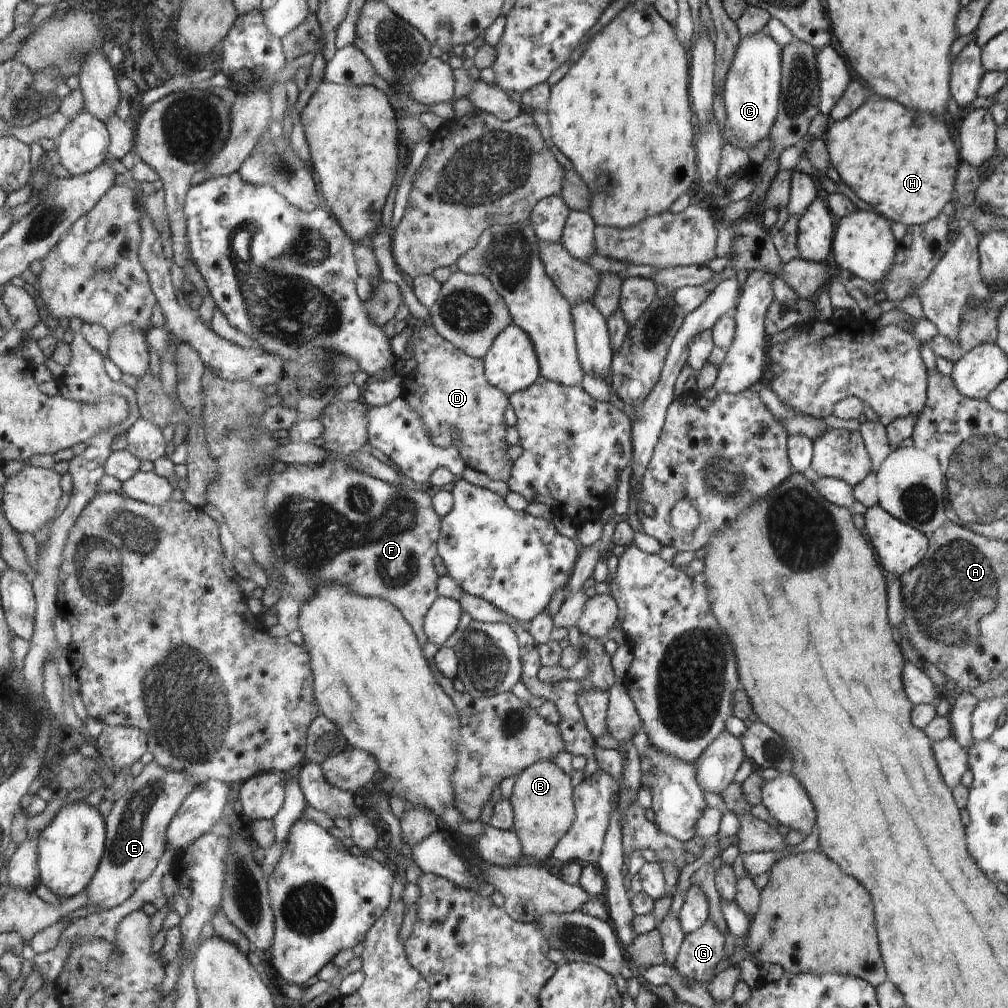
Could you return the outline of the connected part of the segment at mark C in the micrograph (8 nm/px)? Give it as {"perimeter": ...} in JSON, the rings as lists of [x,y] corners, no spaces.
{"perimeter":[[[764,30],[740,38],[736,54],[728,70],[722,96],[724,97],[727,125],[740,144],[756,146],[771,134],[772,124],[779,114],[782,93],[782,49]]]}

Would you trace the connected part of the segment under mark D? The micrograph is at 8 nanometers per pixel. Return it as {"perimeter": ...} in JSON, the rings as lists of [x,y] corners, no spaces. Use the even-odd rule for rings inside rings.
{"perimeter":[[[413,322],[412,352],[416,368],[401,380],[401,396],[420,416],[432,444],[440,448],[453,446],[452,438],[456,432],[458,440],[455,446],[465,466],[486,474],[492,480],[507,482],[514,468],[506,443],[509,426],[504,422],[510,397],[488,382],[484,359],[475,359],[452,346],[430,322],[425,325]]]}

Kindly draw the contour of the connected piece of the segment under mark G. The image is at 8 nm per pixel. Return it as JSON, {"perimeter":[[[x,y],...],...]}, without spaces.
{"perimeter":[[[708,918],[696,932],[684,936],[672,968],[688,982],[708,986],[718,969],[725,964],[725,942],[726,934],[719,931]]]}

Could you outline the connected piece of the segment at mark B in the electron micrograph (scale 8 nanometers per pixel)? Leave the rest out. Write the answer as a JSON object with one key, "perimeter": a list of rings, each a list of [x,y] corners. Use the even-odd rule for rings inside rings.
{"perimeter":[[[553,760],[535,762],[517,776],[509,801],[514,814],[513,831],[520,840],[522,855],[538,861],[550,857],[575,817],[570,776]]]}

